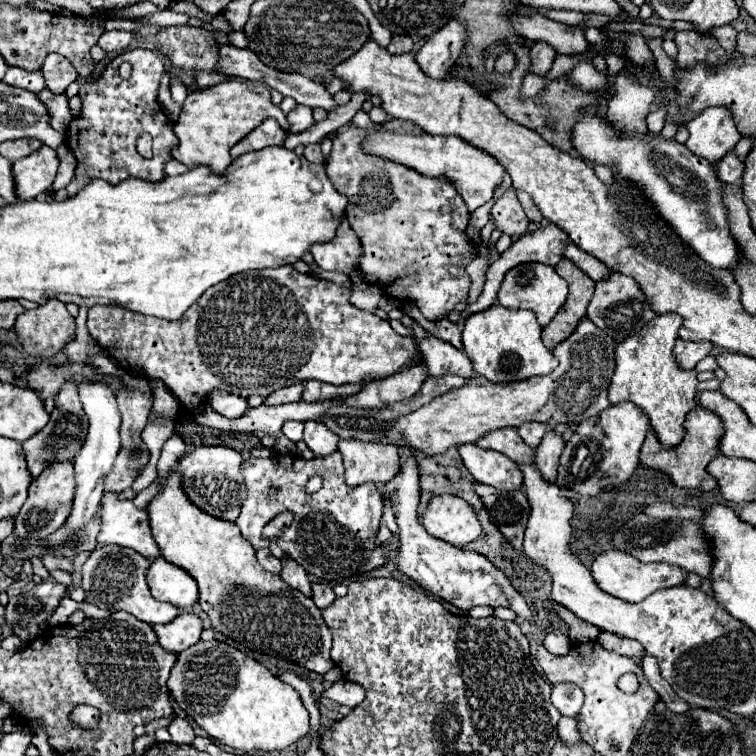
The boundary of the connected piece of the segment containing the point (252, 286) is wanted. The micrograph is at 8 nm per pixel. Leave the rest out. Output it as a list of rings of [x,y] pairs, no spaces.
[[[292,266],[236,274],[208,288],[196,304],[174,322],[144,316],[120,306],[92,306],[88,310],[88,330],[124,370],[146,378],[160,378],[186,408],[202,404],[216,388],[240,398],[252,394],[268,396],[278,388],[306,380],[328,382],[334,386],[372,382],[422,364],[412,336],[400,336],[388,320],[356,308],[350,302],[348,288],[320,280],[312,274],[302,274]]]

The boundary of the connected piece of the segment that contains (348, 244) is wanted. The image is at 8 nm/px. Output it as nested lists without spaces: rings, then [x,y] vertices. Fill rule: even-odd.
[[[344,218],[342,224],[338,226],[336,238],[328,244],[312,246],[312,256],[322,270],[334,270],[334,272],[350,274],[360,264],[362,244],[360,244],[358,236],[352,232],[348,220]]]

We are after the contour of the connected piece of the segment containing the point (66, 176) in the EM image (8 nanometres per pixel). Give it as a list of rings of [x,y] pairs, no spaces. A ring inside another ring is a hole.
[[[60,144],[56,152],[58,152],[58,158],[60,158],[60,168],[58,168],[58,174],[56,174],[56,180],[54,180],[52,188],[62,190],[62,188],[66,188],[70,184],[70,180],[74,176],[76,158],[74,158],[74,152],[66,144]]]

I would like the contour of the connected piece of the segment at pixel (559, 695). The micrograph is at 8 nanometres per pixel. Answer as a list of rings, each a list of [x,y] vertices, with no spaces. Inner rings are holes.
[[[566,682],[566,684],[552,686],[552,704],[560,710],[562,716],[576,718],[582,702],[584,702],[584,692],[578,684]]]

